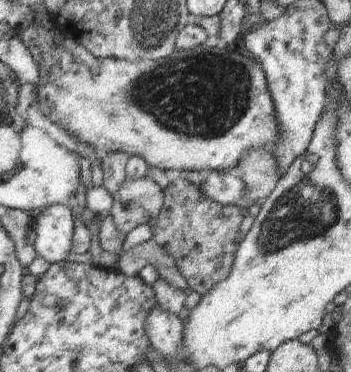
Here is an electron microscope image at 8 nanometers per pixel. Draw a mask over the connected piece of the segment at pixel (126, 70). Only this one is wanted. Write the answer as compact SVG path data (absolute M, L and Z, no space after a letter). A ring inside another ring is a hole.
M34 19L31 25L25 29L17 29L18 36L25 44L25 47L31 52L35 63L38 65L40 78L36 85L36 98L39 101L39 111L43 113L49 121L65 129L71 137L85 143L93 149L105 149L108 153L125 153L129 157L140 156L149 166L154 166L162 171L188 171L188 172L205 172L205 171L233 171L239 158L246 149L270 147L277 141L279 132L275 119L274 103L268 90L266 75L261 69L260 63L253 58L242 56L233 52L232 48L214 48L206 43L188 50L175 50L169 57L160 60L135 60L128 62L118 60L117 58L99 59L92 53L89 53L82 45L79 45L73 38L65 37L64 33L59 32L56 36L52 31L45 28Z

